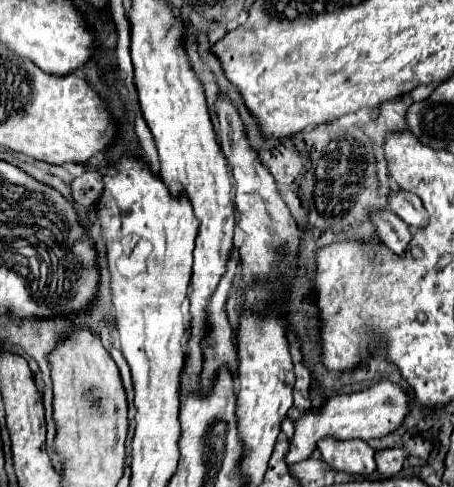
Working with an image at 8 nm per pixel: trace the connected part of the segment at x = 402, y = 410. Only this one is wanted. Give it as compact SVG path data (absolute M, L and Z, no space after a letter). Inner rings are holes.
M382 381L378 385L372 385L364 391L350 393L350 395L336 395L332 399L326 399L316 411L308 409L300 415L300 419L294 421L294 435L290 439L290 451L286 453L286 463L300 463L306 461L318 447L318 441L322 437L334 437L334 439L372 439L372 437L384 437L392 433L408 413L408 397L406 393L390 381Z

